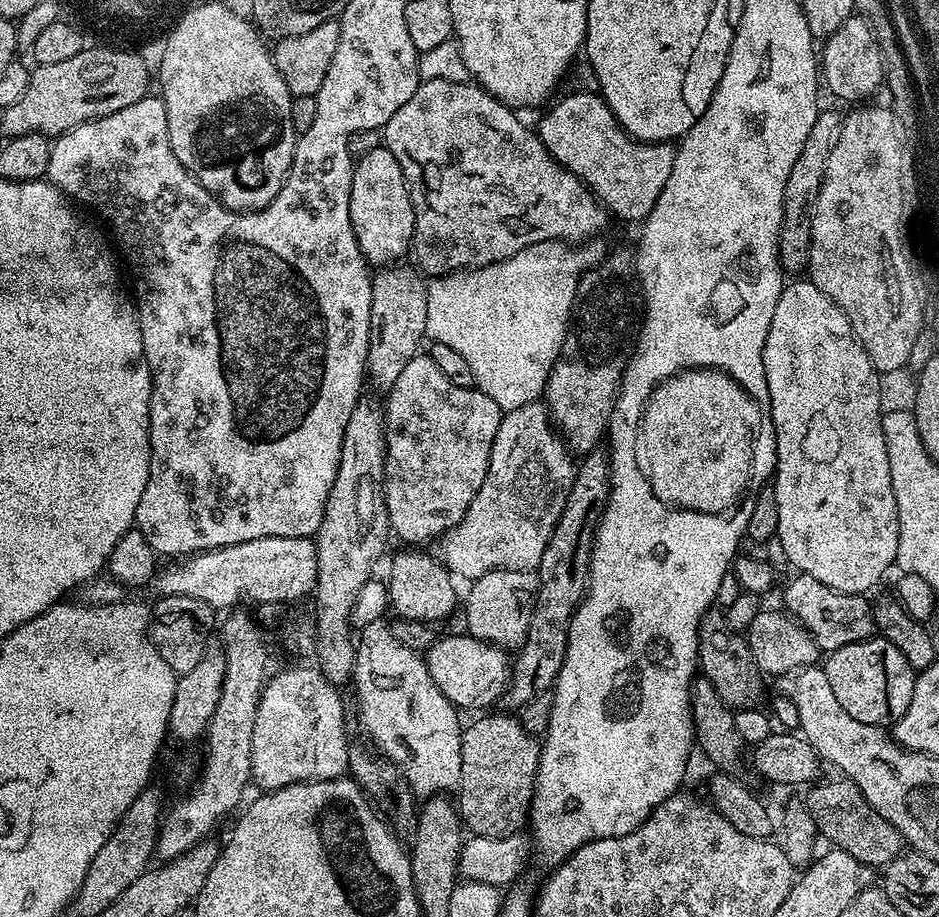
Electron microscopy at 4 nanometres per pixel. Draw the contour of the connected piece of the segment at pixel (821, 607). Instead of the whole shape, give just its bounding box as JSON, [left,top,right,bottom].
[783,574,876,654]

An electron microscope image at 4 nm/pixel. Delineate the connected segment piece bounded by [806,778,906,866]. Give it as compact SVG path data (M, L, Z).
M836 779L840 780L832 780L829 784L817 783L811 789L813 792L806 796L808 812L814 818L817 833L823 839L825 836L833 849L858 858L858 862L869 866L887 866L895 856L905 851L904 837L897 828L890 826L890 822L886 822L886 818L882 818L882 814L878 814L878 810L874 810L874 806L870 806L870 802L866 802L862 790L858 790L853 780Z

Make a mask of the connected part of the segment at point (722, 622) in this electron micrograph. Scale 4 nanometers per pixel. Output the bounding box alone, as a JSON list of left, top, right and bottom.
[698,606,764,708]

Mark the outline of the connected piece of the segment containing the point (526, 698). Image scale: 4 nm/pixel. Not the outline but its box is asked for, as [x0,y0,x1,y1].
[502,450,608,710]

